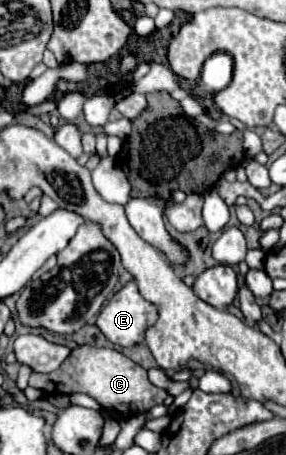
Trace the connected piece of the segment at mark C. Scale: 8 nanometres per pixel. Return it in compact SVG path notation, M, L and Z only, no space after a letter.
M93 345L75 347L55 375L57 375L57 383L51 385L53 389L47 389L49 385L45 383L37 383L37 387L47 393L65 393L65 395L87 393L93 399L97 399L103 407L111 407L111 409L117 409L121 405L131 405L133 409L151 409L153 405L163 403L167 397L167 391L155 387L149 381L147 371L141 365L133 363L123 353L109 347L93 347Z

